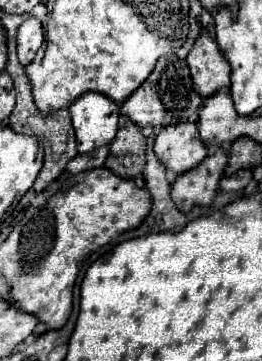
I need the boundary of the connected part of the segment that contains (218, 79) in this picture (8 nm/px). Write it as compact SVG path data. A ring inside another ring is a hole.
M199 34L187 54L193 88L201 98L213 96L229 84L229 64L221 58L221 50L211 34Z

